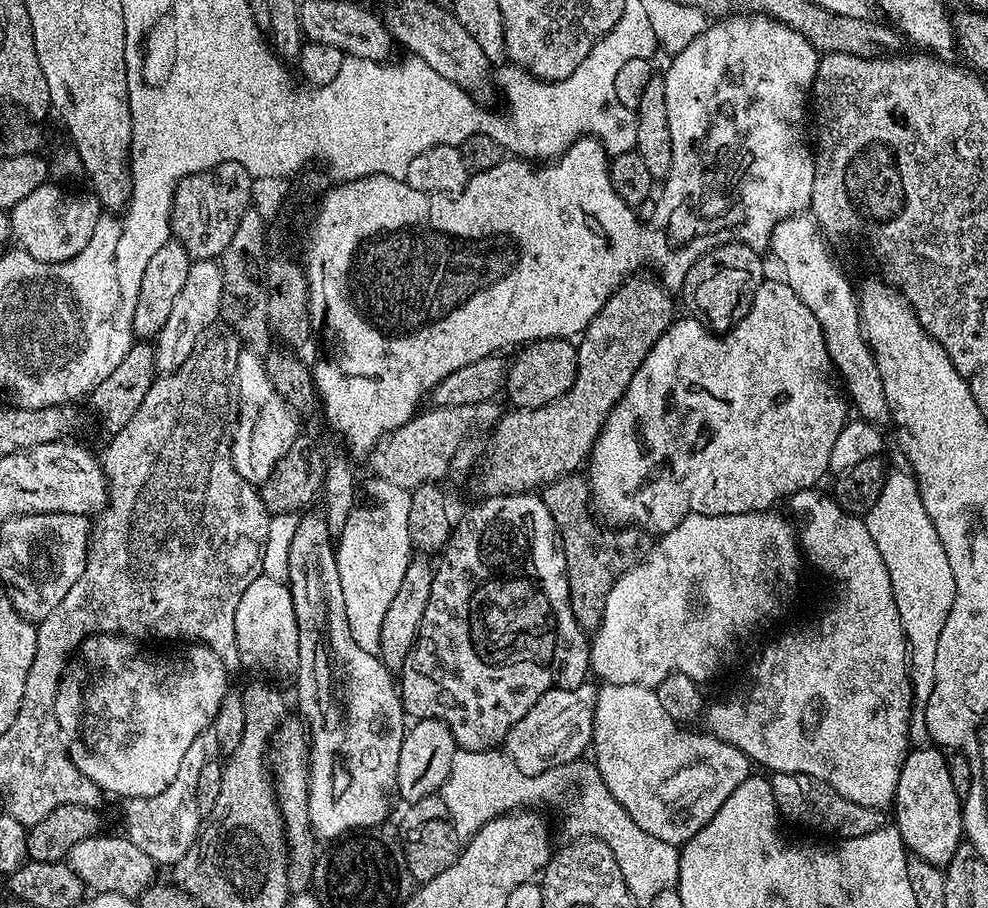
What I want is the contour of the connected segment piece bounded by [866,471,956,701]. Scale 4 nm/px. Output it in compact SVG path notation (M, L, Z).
M889 471L885 475L880 497L866 514L866 523L878 554L882 554L882 562L886 562L894 602L908 640L912 695L916 701L928 701L936 681L934 657L938 654L938 638L942 626L946 626L950 606L954 606L956 587L950 558L946 558L938 530L934 530L934 522L930 522L930 514L922 506L920 485L915 475L905 472Z

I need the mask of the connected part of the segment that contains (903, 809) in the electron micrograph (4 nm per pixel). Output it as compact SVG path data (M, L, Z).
M913 747L909 751L898 774L895 808L894 827L902 834L909 853L930 864L948 865L965 839L964 809L962 797L954 790L954 782L950 782L945 753L939 747Z

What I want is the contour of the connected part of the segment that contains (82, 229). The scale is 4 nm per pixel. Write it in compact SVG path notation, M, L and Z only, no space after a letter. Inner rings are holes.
M46 182L10 210L9 220L12 224L13 237L22 244L21 249L35 263L56 264L58 261L72 260L86 248L91 235L94 234L94 227L97 226L102 215L102 205L95 193L74 194L62 188L65 187Z

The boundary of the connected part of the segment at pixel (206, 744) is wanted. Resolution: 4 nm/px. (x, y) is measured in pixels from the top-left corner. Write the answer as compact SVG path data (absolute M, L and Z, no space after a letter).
M211 731L201 732L182 757L182 766L178 766L178 774L174 774L174 782L162 790L162 794L153 796L137 796L129 799L124 808L123 831L139 850L148 854L157 866L174 866L190 850L194 838L200 833L202 817L198 810L198 802L194 798L194 786L198 786L198 770L206 766L206 762L213 759L218 745L216 737Z

